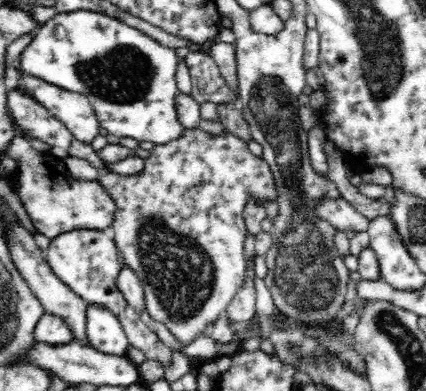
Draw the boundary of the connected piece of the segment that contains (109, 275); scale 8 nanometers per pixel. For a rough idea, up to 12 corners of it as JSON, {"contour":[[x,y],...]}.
{"contour":[[110,231],[50,239],[51,270],[88,303],[111,309],[130,345],[164,370],[173,352],[118,289]]}

